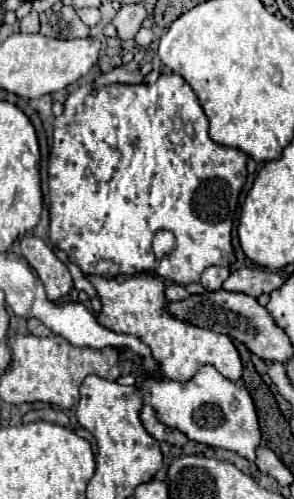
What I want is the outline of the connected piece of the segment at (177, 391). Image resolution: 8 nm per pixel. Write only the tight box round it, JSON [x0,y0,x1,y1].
[142,365,262,461]

